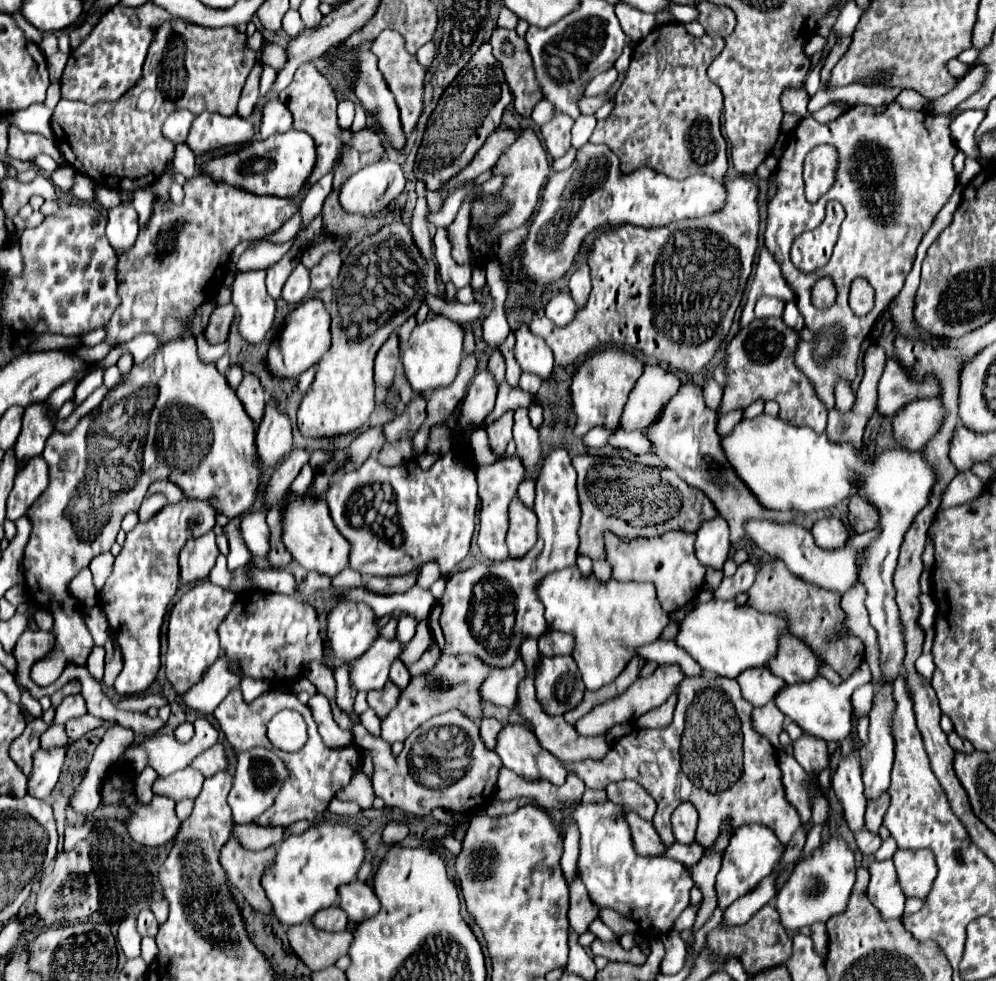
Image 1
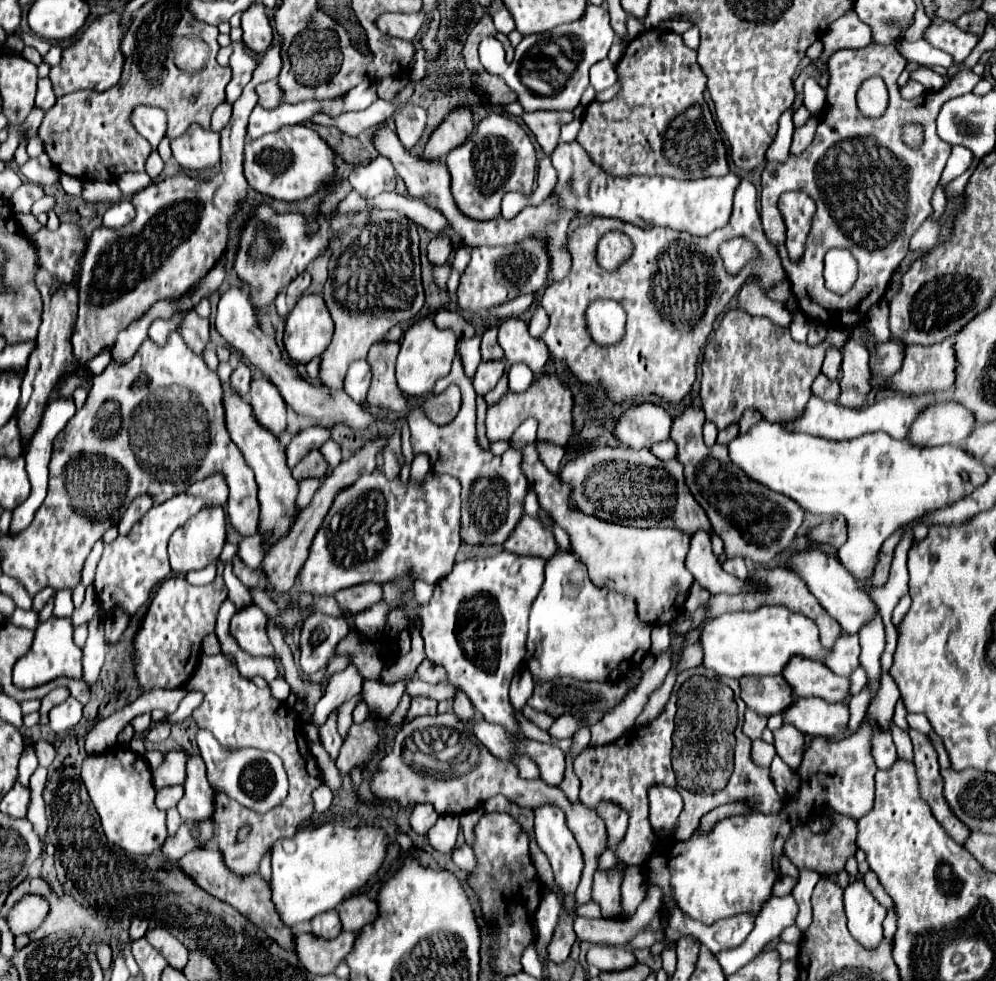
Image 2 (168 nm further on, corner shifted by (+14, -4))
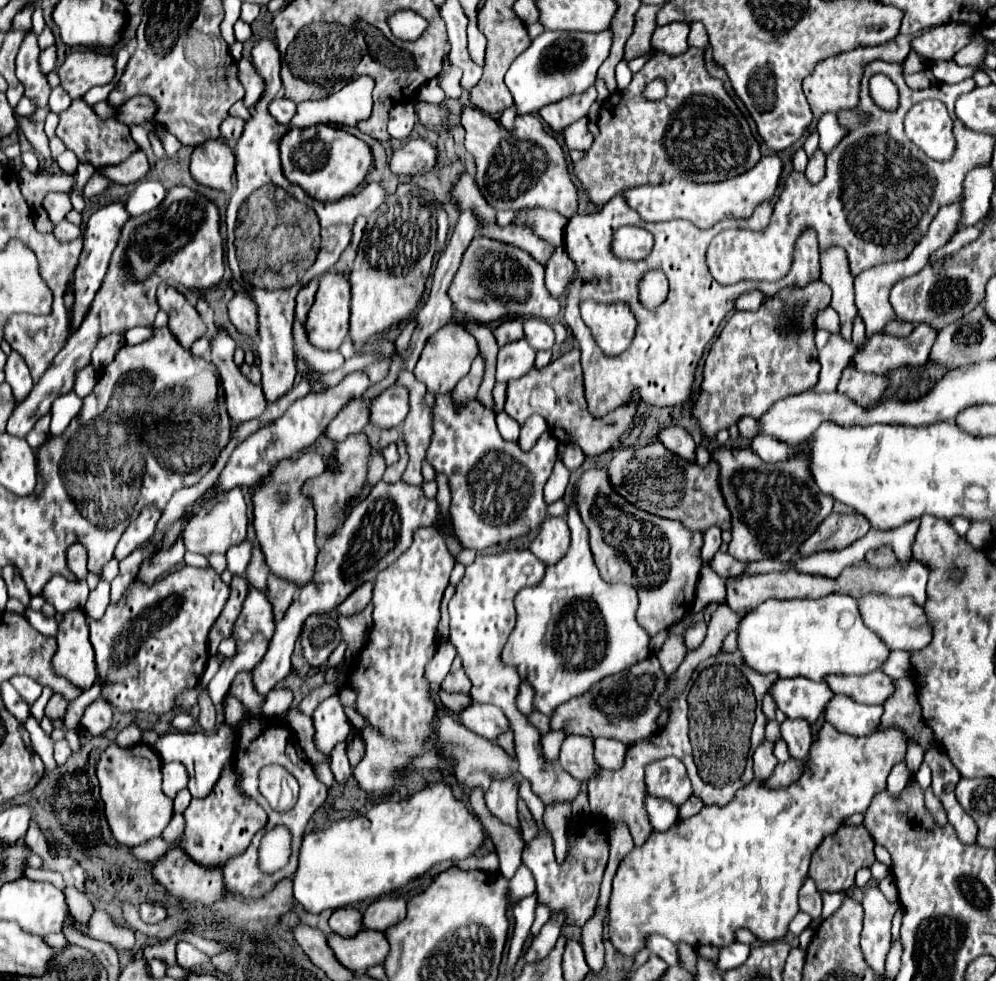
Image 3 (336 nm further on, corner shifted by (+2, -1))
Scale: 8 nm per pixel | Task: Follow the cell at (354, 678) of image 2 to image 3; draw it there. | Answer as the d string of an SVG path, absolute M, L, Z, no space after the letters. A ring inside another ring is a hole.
M338 694L326 698L312 714L314 722L314 744L324 754L330 756L330 752L348 740L348 734L352 730L352 724L348 722L344 708L340 704Z

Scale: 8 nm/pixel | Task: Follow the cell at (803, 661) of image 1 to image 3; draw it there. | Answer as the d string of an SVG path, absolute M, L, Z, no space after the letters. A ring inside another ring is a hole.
M882 670L870 676L830 676L826 682L836 694L848 694L862 704L884 704L894 694L894 680Z

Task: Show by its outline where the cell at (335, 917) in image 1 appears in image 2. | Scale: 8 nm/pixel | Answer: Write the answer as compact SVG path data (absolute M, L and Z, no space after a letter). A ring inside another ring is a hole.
M326 911L318 917L314 917L310 921L310 927L312 927L312 933L316 937L324 937L324 939L334 939L342 925L340 925L340 919L338 919L338 911Z

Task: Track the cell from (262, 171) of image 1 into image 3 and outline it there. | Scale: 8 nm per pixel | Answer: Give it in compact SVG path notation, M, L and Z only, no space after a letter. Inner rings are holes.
M330 124L292 128L280 142L280 156L284 176L302 186L308 196L314 196L322 202L334 202L346 194L352 194L360 184L364 184L368 172L374 168L370 146L350 132Z

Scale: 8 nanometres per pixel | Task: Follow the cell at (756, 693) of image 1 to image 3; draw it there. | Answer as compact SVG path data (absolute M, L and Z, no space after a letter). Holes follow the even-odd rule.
M782 678L774 684L774 688L770 688L770 694L788 718L804 718L810 724L824 714L826 704L834 696L826 682L812 682L802 678Z

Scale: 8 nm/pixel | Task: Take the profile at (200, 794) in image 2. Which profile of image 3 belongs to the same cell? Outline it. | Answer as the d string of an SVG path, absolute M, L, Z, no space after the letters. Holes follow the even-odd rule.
M222 724L216 732L174 732L174 734L164 734L158 738L158 742L154 744L154 750L158 752L158 756L164 762L180 762L186 766L188 772L188 790L194 798L202 798L208 796L210 788L214 788L214 784L218 782L218 776L224 768L224 764L234 758L236 754L236 728Z

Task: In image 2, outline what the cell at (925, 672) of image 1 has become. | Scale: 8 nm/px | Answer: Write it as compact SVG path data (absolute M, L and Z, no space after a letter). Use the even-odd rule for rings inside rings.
M899 698L895 706L894 721L896 721L896 725L898 725L898 727L902 727L904 731L908 731L908 723L906 720L907 715L908 710L906 709L902 698Z

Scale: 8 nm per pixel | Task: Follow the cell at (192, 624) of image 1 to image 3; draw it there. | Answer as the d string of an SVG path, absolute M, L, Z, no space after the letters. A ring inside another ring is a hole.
M184 566L170 572L166 578L156 580L152 586L134 578L122 598L110 604L100 620L88 620L90 642L94 646L94 662L98 668L98 682L102 686L100 698L104 698L120 712L152 712L158 716L180 712L176 698L182 692L192 690L200 682L208 662L208 632L220 616L228 596L230 586L224 584L220 580L220 574L210 566Z

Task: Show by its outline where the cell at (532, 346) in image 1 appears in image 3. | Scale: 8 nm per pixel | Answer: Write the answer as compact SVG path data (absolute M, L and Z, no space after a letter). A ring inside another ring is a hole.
M528 318L524 322L524 334L534 350L550 350L554 346L554 330L544 320Z

